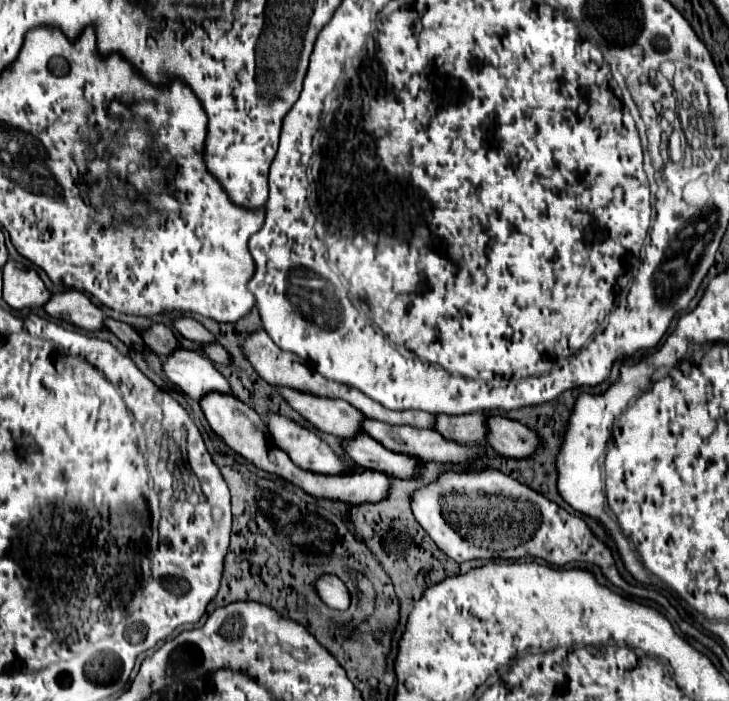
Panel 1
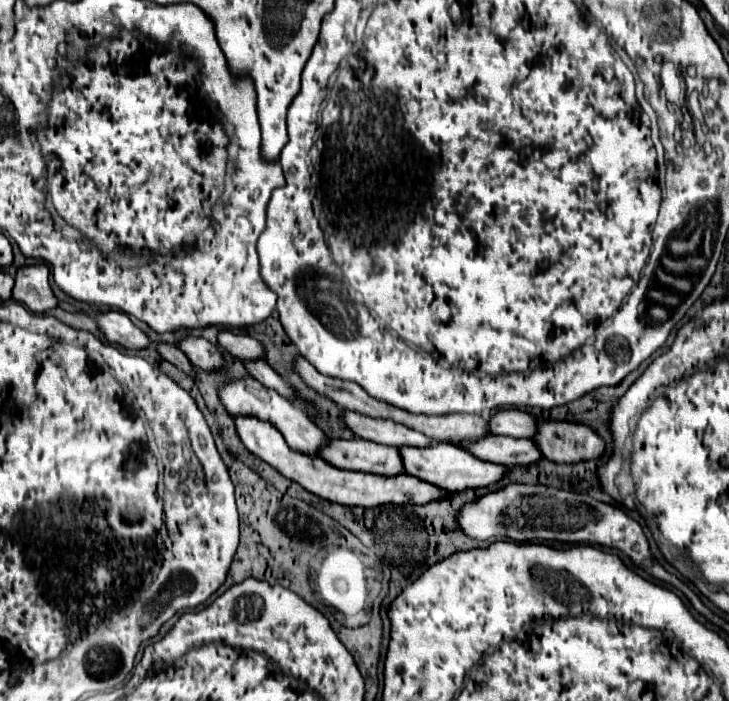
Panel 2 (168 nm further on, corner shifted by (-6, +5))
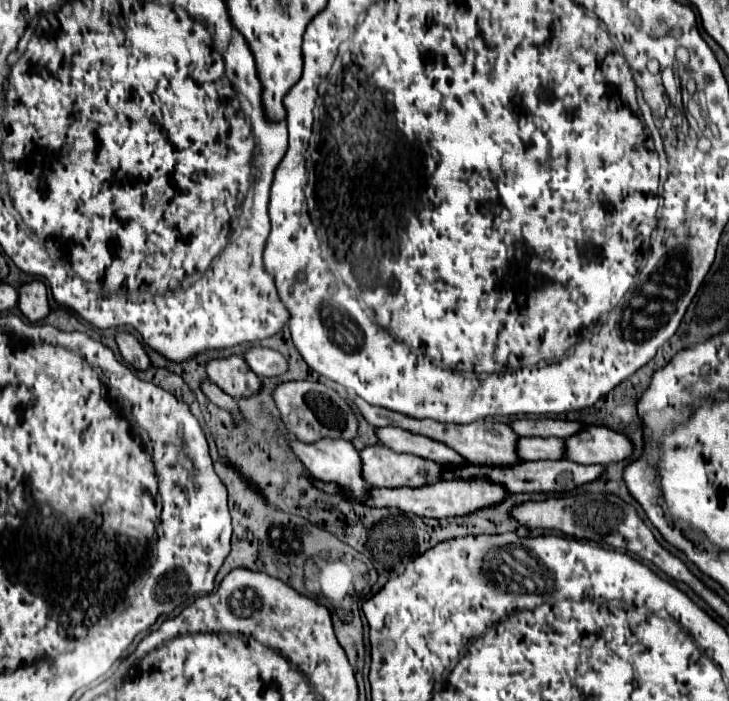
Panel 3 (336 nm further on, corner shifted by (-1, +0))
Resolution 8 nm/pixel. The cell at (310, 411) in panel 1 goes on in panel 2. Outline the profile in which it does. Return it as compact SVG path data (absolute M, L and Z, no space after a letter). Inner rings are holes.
M344 410L344 420L358 438L372 440L376 444L396 446L396 448L402 448L402 446L428 448L434 444L432 438L428 438L422 432L416 432L404 424L398 424L394 420L370 418L370 416L364 416L358 412L348 412L348 410Z

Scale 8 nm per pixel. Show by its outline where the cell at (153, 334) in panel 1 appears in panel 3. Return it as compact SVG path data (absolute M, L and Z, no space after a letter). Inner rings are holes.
M235 355L227 359L211 359L205 371L207 377L233 399L249 397L257 393L261 387L259 377L247 367L247 363L241 357Z

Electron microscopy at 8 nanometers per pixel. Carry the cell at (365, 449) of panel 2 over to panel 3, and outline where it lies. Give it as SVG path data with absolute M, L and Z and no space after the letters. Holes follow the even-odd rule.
M383 445L365 447L361 453L361 477L371 487L421 487L439 481L439 463L415 457L399 455Z

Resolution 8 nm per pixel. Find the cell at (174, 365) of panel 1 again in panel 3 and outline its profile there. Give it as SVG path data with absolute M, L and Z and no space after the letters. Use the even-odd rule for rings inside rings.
M289 437L289 447L293 449L293 453L297 455L297 459L309 469L309 473L325 483L339 483L341 487L345 487L355 499L363 499L367 495L367 491L371 489L371 485L367 485L361 477L361 465L359 465L359 451L351 445L351 441L343 441L343 439L319 439L311 445Z

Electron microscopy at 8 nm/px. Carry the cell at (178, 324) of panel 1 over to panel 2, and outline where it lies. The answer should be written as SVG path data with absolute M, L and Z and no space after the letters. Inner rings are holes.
M220 332L218 334L218 342L220 346L232 354L238 360L258 360L258 358L266 358L266 348L262 342L258 342L252 336L242 336L242 334L232 334L232 332Z

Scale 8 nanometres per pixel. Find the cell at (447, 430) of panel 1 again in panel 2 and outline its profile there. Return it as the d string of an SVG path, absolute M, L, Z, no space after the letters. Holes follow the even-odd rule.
M500 410L490 418L492 434L504 434L514 438L532 438L538 428L538 418L522 410Z

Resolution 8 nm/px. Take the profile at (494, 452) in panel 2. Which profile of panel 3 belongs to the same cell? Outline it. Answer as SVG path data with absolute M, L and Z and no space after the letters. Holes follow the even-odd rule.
M521 437L517 441L517 455L523 461L541 461L541 459L561 459L563 457L563 439L539 439L539 437Z

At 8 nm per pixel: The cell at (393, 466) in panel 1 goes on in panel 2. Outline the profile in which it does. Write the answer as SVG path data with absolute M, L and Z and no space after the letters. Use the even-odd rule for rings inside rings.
M434 444L430 448L400 448L400 452L408 474L426 480L430 484L436 484L440 488L446 488L450 492L464 492L468 488L486 488L496 484L510 472L510 466L480 460L452 444Z

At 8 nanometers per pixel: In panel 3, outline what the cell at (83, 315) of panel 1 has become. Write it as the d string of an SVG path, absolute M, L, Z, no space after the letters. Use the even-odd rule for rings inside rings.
M121 331L121 333L115 335L115 341L117 341L117 347L119 347L121 357L125 359L125 363L135 367L137 371L143 371L143 369L147 369L151 365L143 345L137 341L137 337L133 333Z

